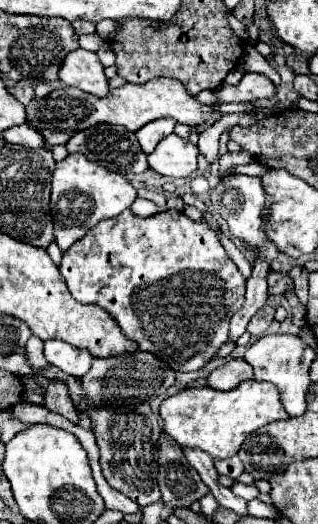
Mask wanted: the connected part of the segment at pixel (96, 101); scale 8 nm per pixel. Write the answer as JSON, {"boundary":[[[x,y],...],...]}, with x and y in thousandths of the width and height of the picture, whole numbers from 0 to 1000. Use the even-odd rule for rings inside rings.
{"boundary":[[[478,149],[453,160],[396,160],[384,168],[346,172],[340,183],[327,187],[302,187],[289,179],[270,179],[245,168],[220,168],[220,164],[189,164],[176,172],[164,172],[145,187],[132,191],[101,191],[82,202],[88,214],[88,233],[119,244],[151,275],[151,282],[176,279],[176,275],[208,275],[214,263],[264,244],[283,244],[296,237],[377,237],[415,252],[428,252],[434,244],[447,244],[453,237],[497,229],[497,225],[547,225],[572,237],[642,237],[660,221],[673,221],[686,214],[686,202],[660,202],[660,198],[629,198],[616,191],[616,183],[591,179],[585,164],[566,153],[547,149]]]}

